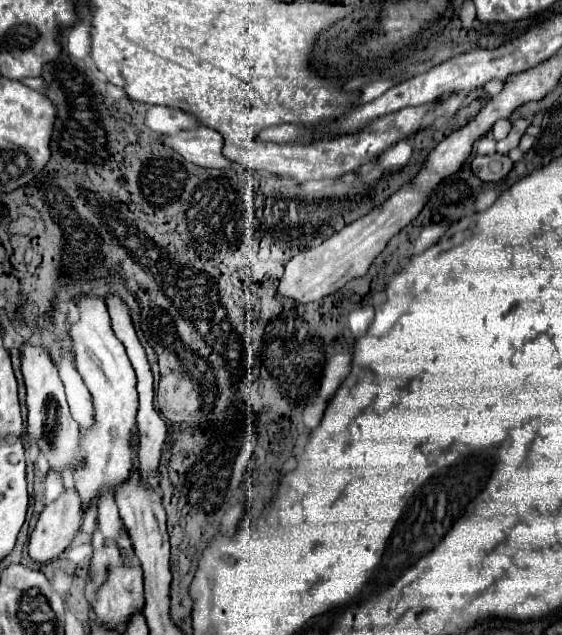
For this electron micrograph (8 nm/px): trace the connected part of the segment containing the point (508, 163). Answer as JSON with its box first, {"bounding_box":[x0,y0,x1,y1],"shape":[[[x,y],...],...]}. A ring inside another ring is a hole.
{"bounding_box":[471,155,513,181],"shape":[[[477,155],[471,163],[473,173],[481,179],[481,181],[501,181],[513,167],[513,161],[507,155]]]}

